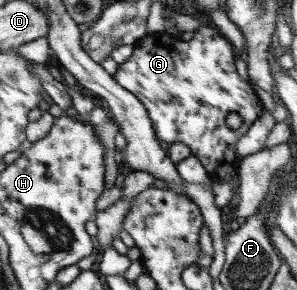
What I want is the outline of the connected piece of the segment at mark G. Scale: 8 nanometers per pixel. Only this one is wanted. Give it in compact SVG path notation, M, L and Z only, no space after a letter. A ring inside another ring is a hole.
M208 23L194 33L189 41L163 31L147 34L135 43L134 53L126 63L119 64L114 77L125 89L136 95L148 108L150 117L159 139L168 146L173 143L185 143L193 155L201 160L202 165L215 181L229 181L238 175L241 157L238 142L242 136L265 113L265 105L252 89L249 80L242 79L236 69L238 52L212 24ZM237 113L241 124L232 129L228 126L228 115Z

